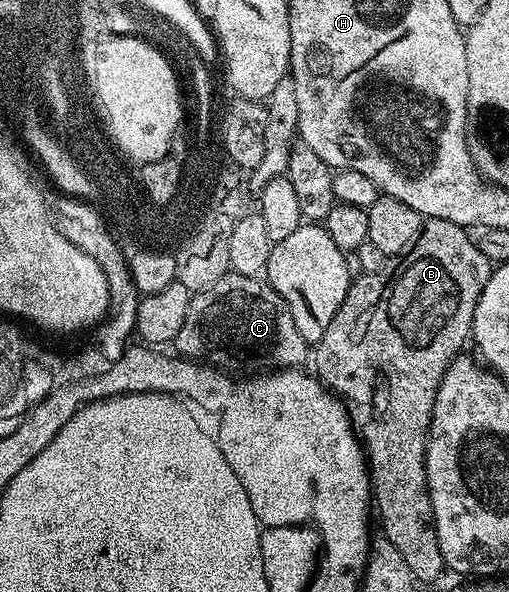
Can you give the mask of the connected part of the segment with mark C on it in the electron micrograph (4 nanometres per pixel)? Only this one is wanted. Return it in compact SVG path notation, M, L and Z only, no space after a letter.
M227 274L215 285L190 297L184 326L172 345L177 355L225 370L230 374L254 374L259 370L298 368L306 360L306 339L292 322L292 310L265 279Z

